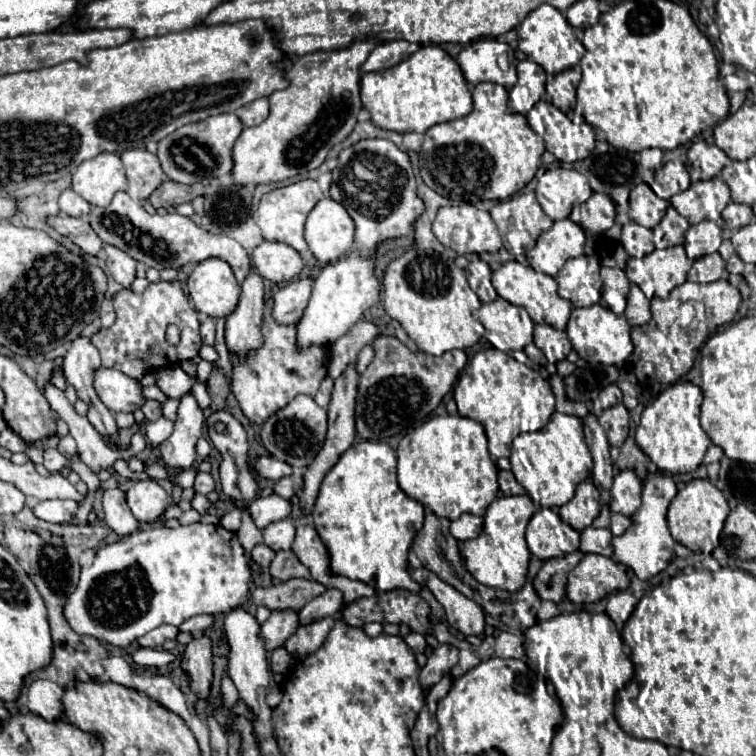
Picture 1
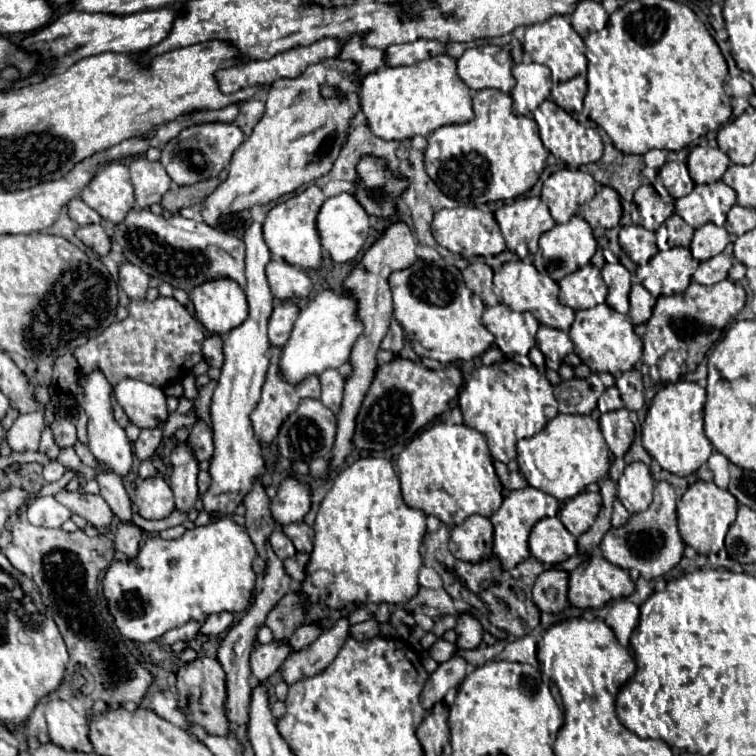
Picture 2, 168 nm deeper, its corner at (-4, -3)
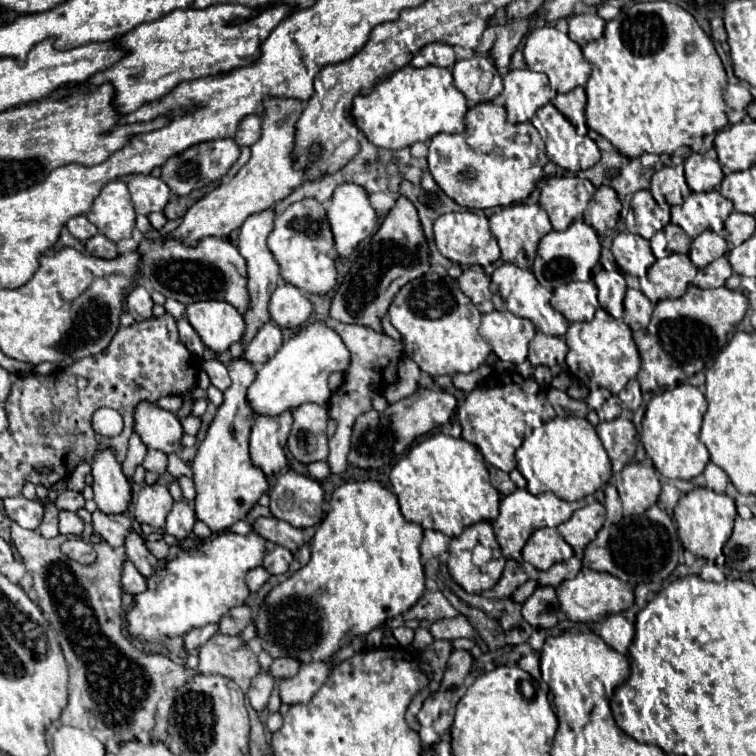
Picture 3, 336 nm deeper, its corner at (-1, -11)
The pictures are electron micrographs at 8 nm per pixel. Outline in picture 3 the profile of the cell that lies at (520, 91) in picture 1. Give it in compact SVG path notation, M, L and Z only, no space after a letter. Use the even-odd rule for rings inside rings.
M529 68L511 70L503 76L503 98L507 110L507 122L529 122L531 116L553 100L553 90L545 74Z

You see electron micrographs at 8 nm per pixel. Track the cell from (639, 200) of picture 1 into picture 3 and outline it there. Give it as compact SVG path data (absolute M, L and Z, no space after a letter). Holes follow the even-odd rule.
M650 185L649 190L639 190L633 196L630 212L625 218L627 231L647 240L665 224L669 224L670 211L663 209L671 207L661 193L660 185Z

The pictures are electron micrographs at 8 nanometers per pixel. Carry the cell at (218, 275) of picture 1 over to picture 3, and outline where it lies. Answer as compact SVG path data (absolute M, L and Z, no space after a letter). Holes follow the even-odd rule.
M207 300L187 306L189 324L201 336L203 344L215 354L225 352L231 344L239 342L245 332L243 316L227 302Z

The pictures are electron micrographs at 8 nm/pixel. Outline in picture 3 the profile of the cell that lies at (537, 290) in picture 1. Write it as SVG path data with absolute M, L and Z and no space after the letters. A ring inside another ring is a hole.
M503 264L499 266L493 274L491 274L491 286L489 286L491 294L493 294L493 304L497 310L509 310L515 316L527 318L535 324L535 328L543 334L551 334L551 336L563 336L569 328L569 322L563 318L561 312L553 310L553 306L549 304L551 300L551 290L543 288L533 272L529 270L521 270L515 264Z

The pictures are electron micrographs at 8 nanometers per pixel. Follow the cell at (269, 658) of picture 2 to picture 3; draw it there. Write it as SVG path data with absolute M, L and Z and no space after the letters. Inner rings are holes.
M259 672L253 682L251 682L251 688L249 688L249 704L253 706L255 712L261 712L265 710L267 702L269 702L269 696L273 692L273 678L267 674L267 672Z

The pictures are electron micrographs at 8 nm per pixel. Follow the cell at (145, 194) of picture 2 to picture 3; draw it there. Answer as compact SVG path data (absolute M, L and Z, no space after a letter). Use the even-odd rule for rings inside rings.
M135 174L127 182L127 188L131 192L137 214L145 214L145 216L151 212L163 212L171 196L167 184L161 178L145 176L145 174Z

